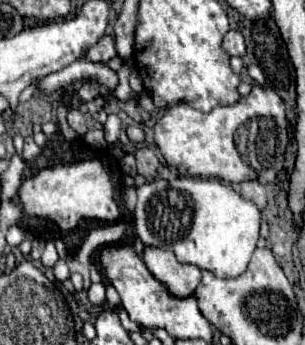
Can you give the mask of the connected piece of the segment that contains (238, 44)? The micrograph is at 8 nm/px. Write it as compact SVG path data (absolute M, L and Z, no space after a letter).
M229 31L229 33L223 37L223 49L225 49L225 53L229 53L229 55L239 55L239 57L243 57L243 55L245 55L243 35L241 35L239 31Z

